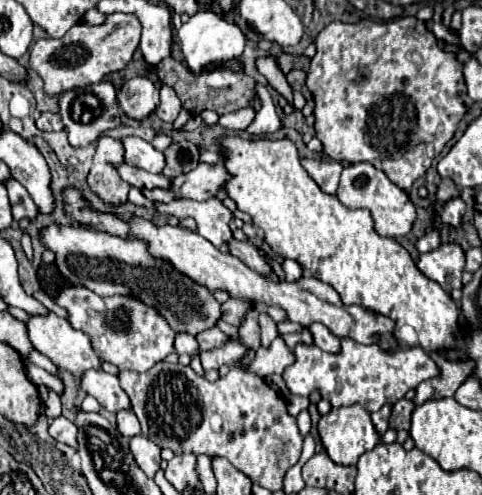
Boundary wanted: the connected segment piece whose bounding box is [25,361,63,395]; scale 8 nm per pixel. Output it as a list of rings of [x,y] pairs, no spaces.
[[[25,362],[25,368],[28,379],[36,386],[39,386],[41,382],[47,387],[51,387],[53,391],[57,391],[59,395],[63,395],[63,383],[57,379],[57,377],[53,377],[53,375],[49,375],[47,371],[37,367],[31,362]]]

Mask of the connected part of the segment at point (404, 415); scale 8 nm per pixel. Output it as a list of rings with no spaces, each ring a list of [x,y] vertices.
[[[399,399],[395,405],[393,405],[393,413],[391,413],[391,419],[389,419],[389,427],[399,431],[399,429],[409,429],[411,427],[411,413],[413,413],[415,405],[413,401],[409,399]]]

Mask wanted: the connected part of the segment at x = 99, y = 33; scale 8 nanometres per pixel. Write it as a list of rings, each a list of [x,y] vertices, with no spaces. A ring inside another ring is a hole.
[[[113,13],[107,15],[105,25],[75,25],[61,39],[39,39],[31,49],[29,69],[41,75],[49,95],[61,95],[69,91],[69,87],[93,85],[99,83],[103,75],[121,71],[131,61],[131,55],[139,45],[139,35],[141,23],[135,15]]]

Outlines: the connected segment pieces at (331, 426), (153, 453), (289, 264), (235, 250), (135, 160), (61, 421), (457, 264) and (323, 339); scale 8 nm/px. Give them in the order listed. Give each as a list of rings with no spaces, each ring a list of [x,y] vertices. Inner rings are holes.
[[[359,405],[339,407],[337,411],[331,409],[319,421],[319,435],[321,435],[321,441],[323,441],[329,457],[341,465],[357,465],[357,459],[365,451],[371,451],[377,443],[381,443],[381,435],[377,433],[377,429],[371,423],[371,415]]]
[[[139,435],[139,437],[131,439],[131,453],[133,453],[137,465],[145,471],[145,475],[153,479],[161,465],[161,449],[155,443],[149,443],[149,439]]]
[[[285,259],[283,261],[283,269],[285,269],[285,279],[287,281],[299,281],[301,279],[301,265],[297,261]]]
[[[233,239],[233,241],[229,243],[229,251],[231,251],[231,255],[239,257],[245,265],[249,265],[249,267],[251,267],[253,271],[257,271],[259,275],[265,275],[265,277],[269,277],[269,279],[273,279],[273,281],[281,281],[281,279],[273,273],[271,265],[259,255],[259,251],[257,251],[255,245],[251,245],[251,243],[247,243],[247,241],[237,241],[237,239]]]
[[[127,137],[127,139],[123,139],[123,145],[125,145],[125,163],[127,165],[145,169],[149,173],[163,171],[165,157],[151,143],[143,141],[141,137]]]
[[[57,417],[51,427],[49,427],[49,433],[53,439],[69,445],[69,447],[77,447],[77,427],[73,421],[65,419],[65,417]]]
[[[443,243],[439,249],[421,255],[417,267],[423,275],[437,281],[447,293],[461,289],[461,273],[465,269],[465,251],[457,243]]]
[[[313,323],[309,327],[309,331],[315,339],[315,345],[321,351],[327,351],[327,353],[339,353],[341,351],[341,339],[337,335],[333,335],[323,323]]]

